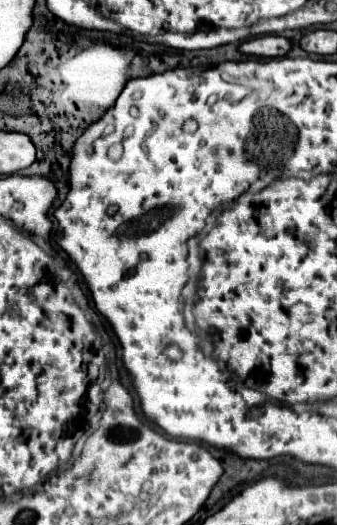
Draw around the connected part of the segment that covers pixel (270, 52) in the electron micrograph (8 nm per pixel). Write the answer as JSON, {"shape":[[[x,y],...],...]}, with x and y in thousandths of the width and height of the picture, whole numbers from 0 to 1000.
{"shape":[[[772,69],[718,80],[706,95],[730,107],[760,107],[760,110],[837,110],[861,95],[861,76],[837,69]]]}

